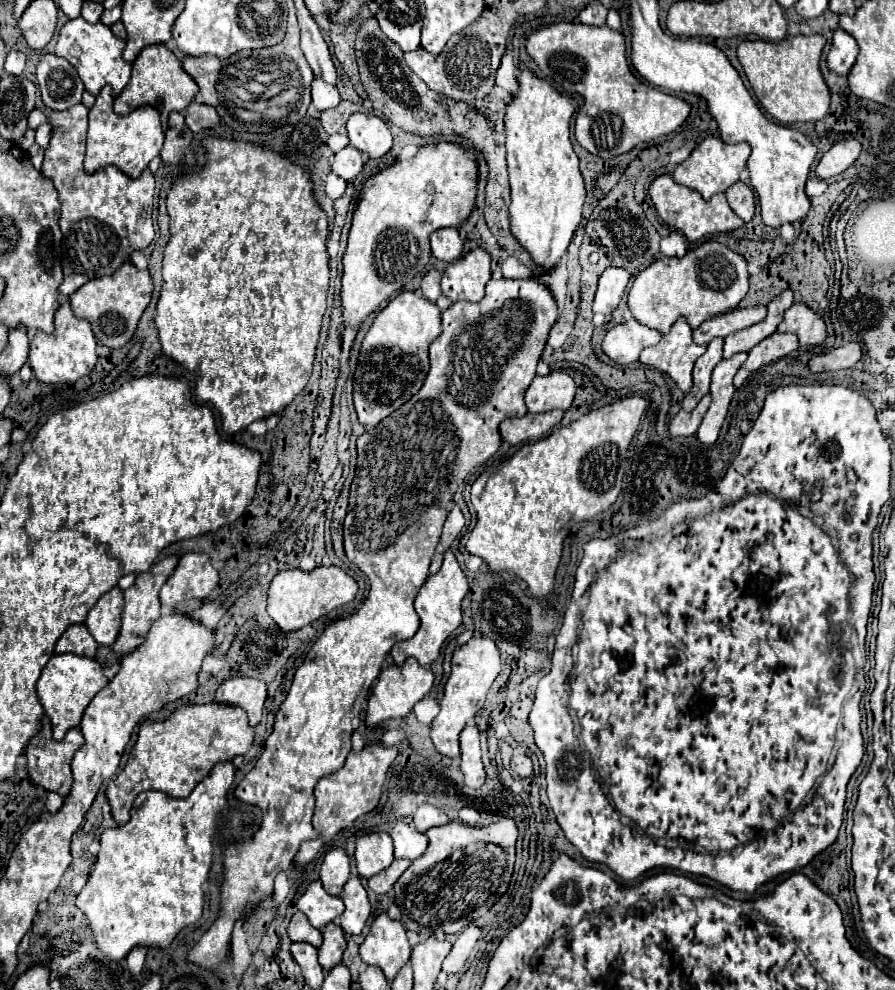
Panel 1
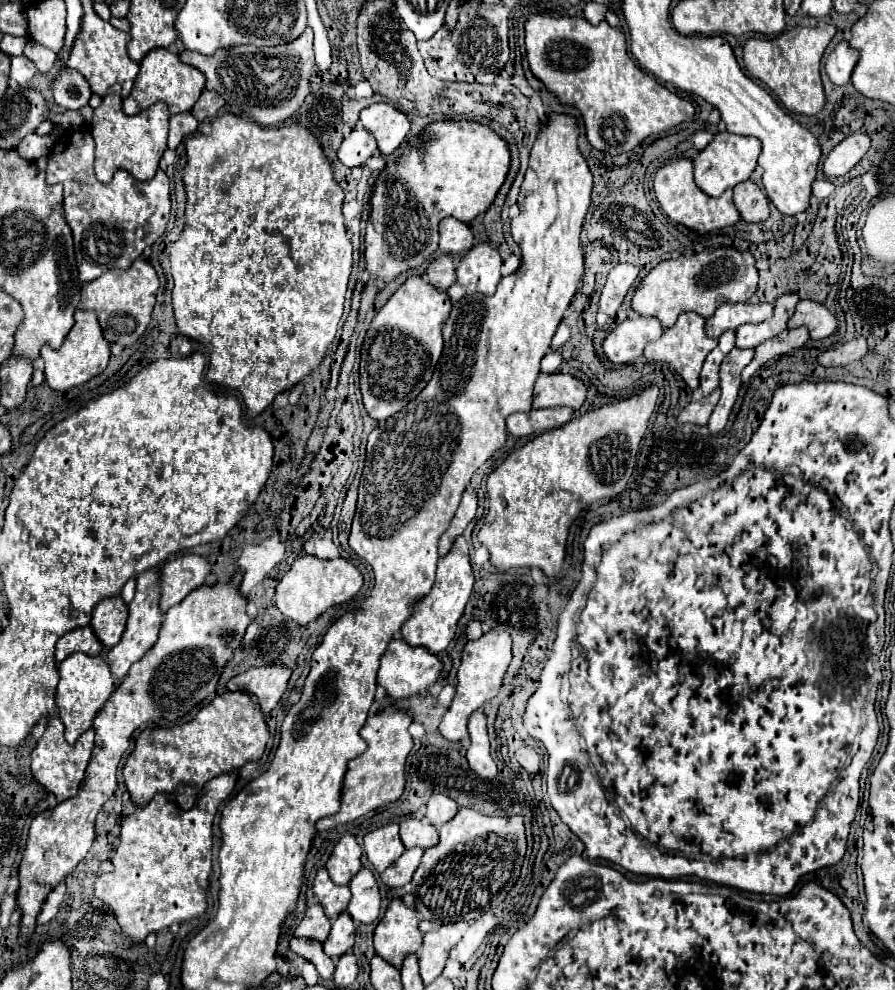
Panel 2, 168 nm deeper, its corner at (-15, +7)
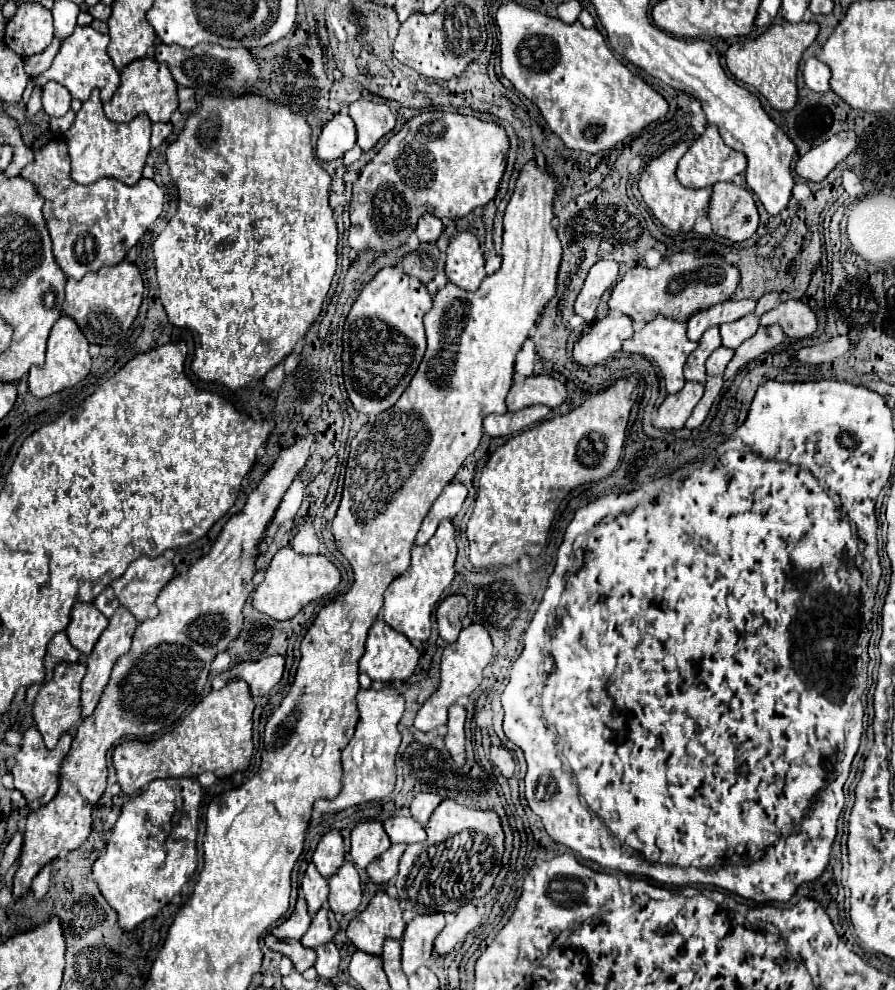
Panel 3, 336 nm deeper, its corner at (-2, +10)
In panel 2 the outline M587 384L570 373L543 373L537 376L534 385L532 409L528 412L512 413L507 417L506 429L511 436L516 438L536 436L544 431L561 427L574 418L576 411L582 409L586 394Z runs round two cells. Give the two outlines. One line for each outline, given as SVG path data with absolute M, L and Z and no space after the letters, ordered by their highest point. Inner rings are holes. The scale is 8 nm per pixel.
M543 373L537 376L534 385L532 408L546 409L566 406L578 411L582 409L587 384L570 373Z
M566 406L546 409L532 408L528 412L509 415L506 420L506 429L511 436L516 438L536 436L544 431L565 425L575 415L575 410Z

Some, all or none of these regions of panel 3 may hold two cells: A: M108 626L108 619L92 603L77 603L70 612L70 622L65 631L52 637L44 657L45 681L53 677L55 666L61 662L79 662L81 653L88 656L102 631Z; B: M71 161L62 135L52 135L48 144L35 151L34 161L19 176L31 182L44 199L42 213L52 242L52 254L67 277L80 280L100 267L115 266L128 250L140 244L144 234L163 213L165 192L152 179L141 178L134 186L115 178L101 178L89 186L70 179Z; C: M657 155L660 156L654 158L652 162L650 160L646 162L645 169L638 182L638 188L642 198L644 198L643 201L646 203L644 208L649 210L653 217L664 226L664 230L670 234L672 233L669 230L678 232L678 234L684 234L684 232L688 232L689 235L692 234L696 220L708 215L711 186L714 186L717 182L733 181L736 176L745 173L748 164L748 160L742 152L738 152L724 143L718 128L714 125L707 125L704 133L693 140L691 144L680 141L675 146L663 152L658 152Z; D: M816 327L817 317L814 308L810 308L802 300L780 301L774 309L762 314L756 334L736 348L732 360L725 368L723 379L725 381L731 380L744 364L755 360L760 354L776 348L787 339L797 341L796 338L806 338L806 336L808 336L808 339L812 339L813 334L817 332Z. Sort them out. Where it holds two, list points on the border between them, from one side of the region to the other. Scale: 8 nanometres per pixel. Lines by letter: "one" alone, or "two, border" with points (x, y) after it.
A: two, border (65, 631), (67, 639), (80, 653)
B: one
C: two, border (690, 144), (676, 164), (676, 178), (686, 187), (710, 187)
D: two, border (759, 327), (777, 323), (781, 327), (786, 339)

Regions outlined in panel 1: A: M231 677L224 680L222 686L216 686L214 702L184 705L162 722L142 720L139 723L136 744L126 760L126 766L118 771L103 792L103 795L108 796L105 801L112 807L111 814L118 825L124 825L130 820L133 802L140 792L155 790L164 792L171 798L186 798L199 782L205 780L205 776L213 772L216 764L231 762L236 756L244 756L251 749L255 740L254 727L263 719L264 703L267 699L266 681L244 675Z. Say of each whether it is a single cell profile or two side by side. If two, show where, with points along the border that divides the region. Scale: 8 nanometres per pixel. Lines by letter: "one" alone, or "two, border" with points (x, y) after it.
A: two, border (215, 701), (238, 705), (246, 713), (248, 722), (253, 727)

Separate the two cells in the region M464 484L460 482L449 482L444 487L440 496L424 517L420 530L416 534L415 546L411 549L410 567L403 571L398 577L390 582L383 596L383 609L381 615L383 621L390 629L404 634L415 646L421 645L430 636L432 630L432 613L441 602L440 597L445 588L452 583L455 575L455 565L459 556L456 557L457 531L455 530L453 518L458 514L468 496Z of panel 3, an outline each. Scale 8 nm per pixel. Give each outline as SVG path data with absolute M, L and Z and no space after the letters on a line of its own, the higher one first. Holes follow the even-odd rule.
M449 482L424 517L415 544L423 545L432 538L442 520L453 519L464 504L469 490L460 482Z
M452 519L440 522L436 533L426 544L415 544L411 549L410 567L390 582L383 596L383 621L390 629L404 634L415 646L421 645L430 636L432 630L432 613L441 602L440 597L445 588L452 583L455 575L457 531Z

